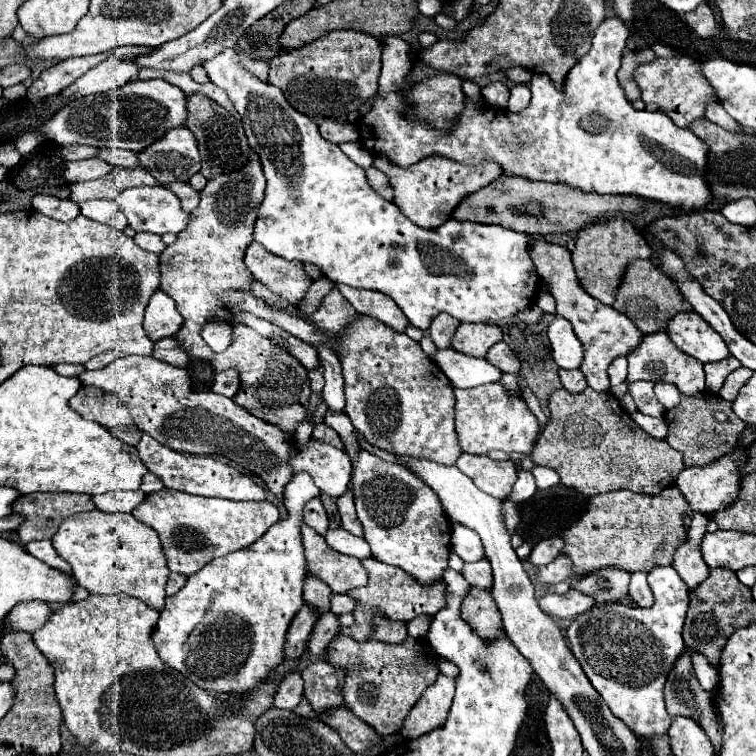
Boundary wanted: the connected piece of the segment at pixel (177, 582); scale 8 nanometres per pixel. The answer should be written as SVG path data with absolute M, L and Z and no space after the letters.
M171 573L169 575L169 579L167 579L167 587L165 587L165 591L167 591L167 595L173 595L175 591L179 591L183 585L185 585L185 575L179 575L179 573Z

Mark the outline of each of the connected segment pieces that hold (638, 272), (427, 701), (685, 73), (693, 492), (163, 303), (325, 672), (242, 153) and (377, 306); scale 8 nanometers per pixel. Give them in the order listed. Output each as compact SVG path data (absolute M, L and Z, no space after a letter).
M635 259L633 263L629 263L629 267L625 267L625 275L621 279L621 285L617 287L613 309L627 315L635 323L635 327L647 335L665 329L667 321L673 315L677 315L679 311L691 311L691 305L687 303L687 299L683 299L683 295L679 295L675 283L671 283L671 279L661 273L655 261Z
M439 675L433 685L429 685L419 701L413 705L411 713L405 717L399 735L403 739L415 739L423 733L433 731L443 725L449 713L455 694L455 680Z
M680 54L671 59L657 57L652 62L639 65L635 71L635 81L643 93L641 99L645 103L657 103L661 111L667 113L679 127L689 127L691 121L705 115L707 103L717 101L715 89L701 74L700 63L688 55Z
M735 447L729 455L713 461L707 467L689 467L683 469L683 473L677 477L677 487L685 495L691 511L701 511L701 513L711 513L711 511L721 511L723 507L731 505L737 497L739 491L739 467L747 463L747 449Z
M157 289L145 309L145 331L151 341L159 341L163 337L173 337L183 327L183 317L177 311L175 301Z
M319 659L301 671L305 681L305 699L311 703L313 711L325 711L329 707L343 705L343 697L339 693L343 675L345 669L333 667L325 659Z
M187 95L187 123L191 133L195 135L201 151L201 173L207 179L213 179L221 173L229 173L241 169L251 153L247 145L247 137L243 133L243 125L229 111L219 107L219 103L207 99L205 95Z
M335 285L335 287L343 293L343 297L347 297L347 301L357 309L357 313L371 315L399 333L403 333L405 327L409 327L403 311L399 311L399 307L387 295L367 289L353 289L347 285Z

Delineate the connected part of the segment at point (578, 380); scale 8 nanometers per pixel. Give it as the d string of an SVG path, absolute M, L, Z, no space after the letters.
M559 369L559 379L569 393L581 393L587 387L587 381L581 369Z

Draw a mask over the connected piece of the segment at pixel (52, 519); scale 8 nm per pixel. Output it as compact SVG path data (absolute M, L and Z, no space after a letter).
M29 493L13 503L13 513L23 517L17 529L21 543L51 539L63 519L93 509L91 497L79 493Z

